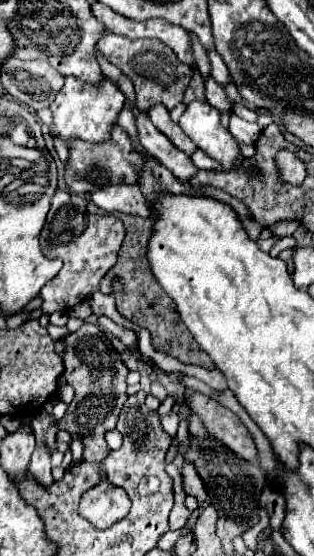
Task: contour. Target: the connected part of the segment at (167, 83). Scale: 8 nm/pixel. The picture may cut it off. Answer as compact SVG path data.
M108 31L98 41L98 49L106 61L116 65L134 83L136 107L138 107L138 111L144 111L144 115L148 115L150 107L160 105L160 103L168 111L172 111L178 103L182 103L182 97L184 97L184 91L190 83L192 71L186 63L182 63L174 55L174 51L170 47L162 45L160 41L150 41L150 39L132 41L132 39L126 39L126 37L120 37L120 35Z

